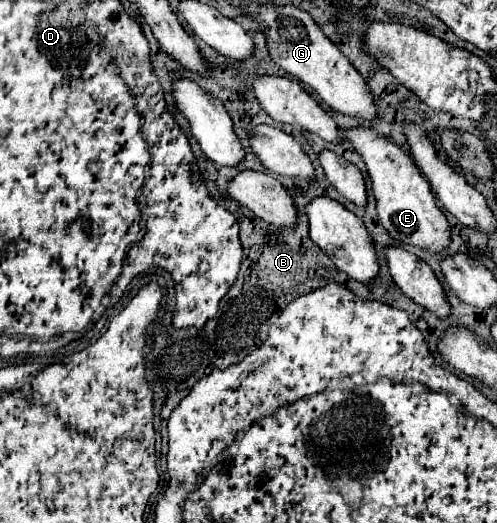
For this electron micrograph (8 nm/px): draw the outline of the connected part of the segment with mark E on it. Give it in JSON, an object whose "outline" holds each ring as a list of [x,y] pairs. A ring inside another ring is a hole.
{"outline":[[[371,127],[345,129],[347,141],[363,157],[371,179],[371,189],[377,199],[377,215],[381,225],[399,243],[411,243],[427,251],[443,251],[449,245],[449,223],[437,205],[429,183],[421,177],[421,171],[413,163],[411,155],[401,149],[391,137],[379,135]]]}

